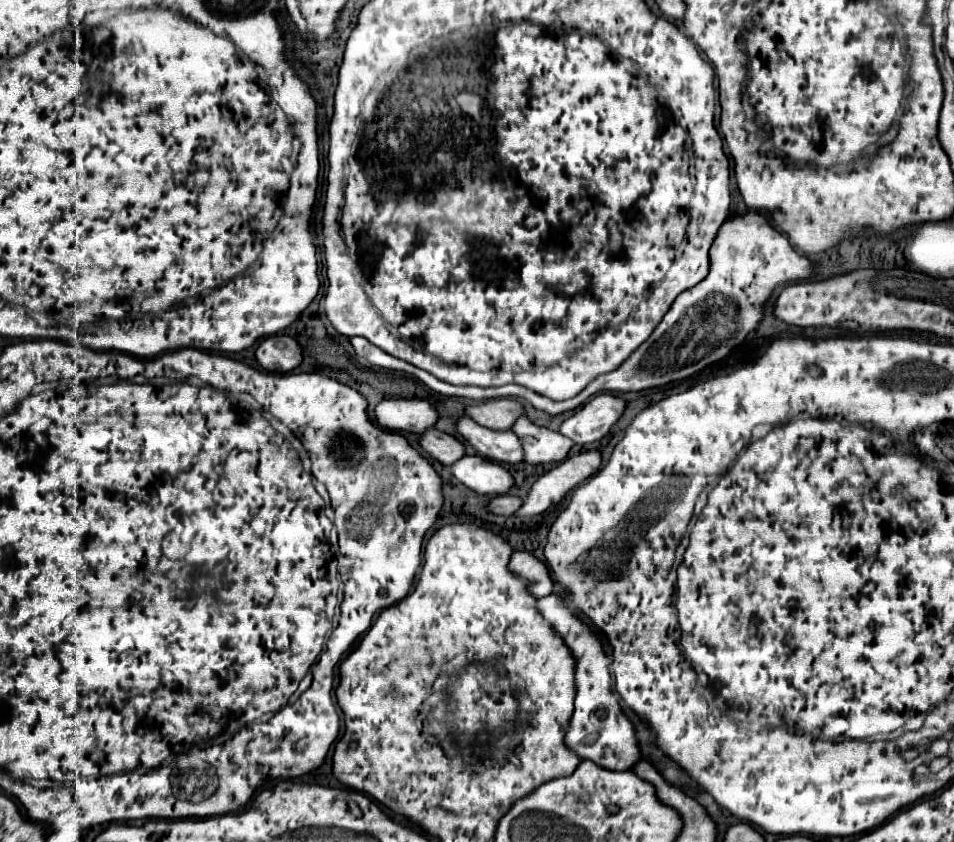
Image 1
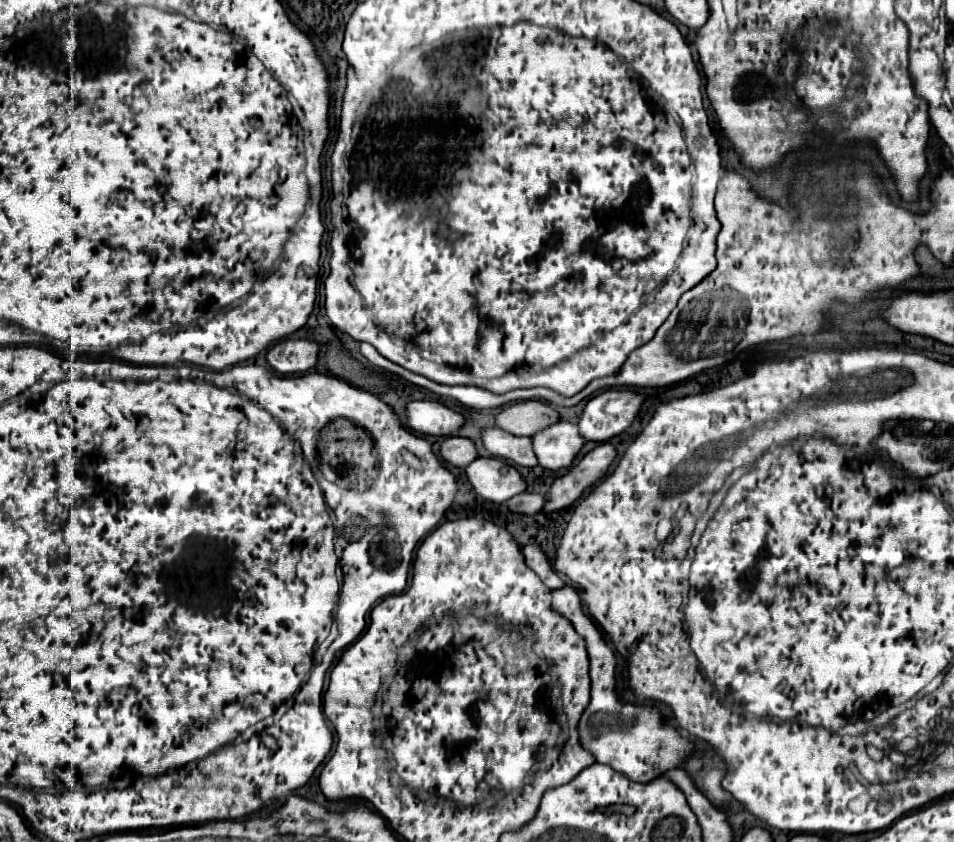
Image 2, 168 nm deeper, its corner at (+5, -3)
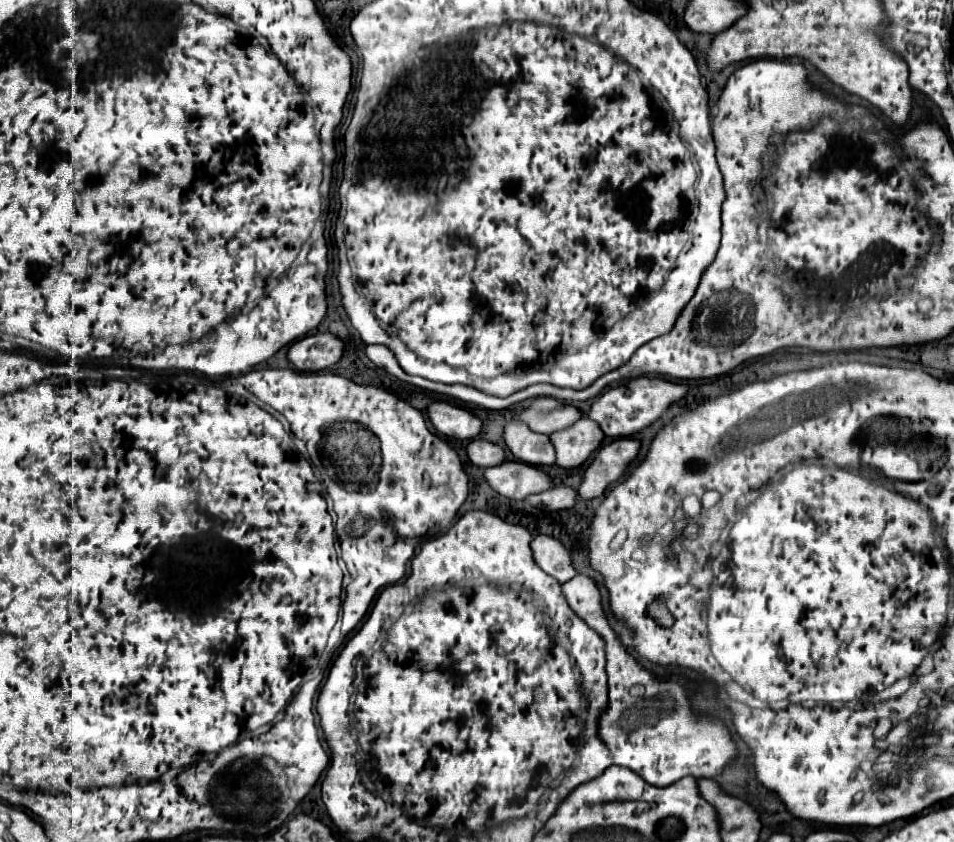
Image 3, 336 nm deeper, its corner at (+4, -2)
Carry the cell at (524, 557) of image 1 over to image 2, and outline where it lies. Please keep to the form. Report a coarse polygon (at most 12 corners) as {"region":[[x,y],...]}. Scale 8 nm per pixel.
{"region":[[528,544],[522,548],[526,566],[550,590],[564,586],[544,552]]}

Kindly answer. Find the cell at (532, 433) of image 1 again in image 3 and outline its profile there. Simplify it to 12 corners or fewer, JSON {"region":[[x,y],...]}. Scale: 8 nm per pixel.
{"region":[[589,417],[551,435],[557,465],[575,469],[603,443]]}

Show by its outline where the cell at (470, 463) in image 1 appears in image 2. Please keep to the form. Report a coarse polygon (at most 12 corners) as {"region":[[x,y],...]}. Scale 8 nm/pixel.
{"region":[[498,458],[464,468],[474,492],[506,502],[526,490],[518,470]]}

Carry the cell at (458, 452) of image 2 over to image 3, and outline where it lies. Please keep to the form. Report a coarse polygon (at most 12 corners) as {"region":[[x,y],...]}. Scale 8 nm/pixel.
{"region":[[475,439],[467,455],[477,467],[493,467],[505,461],[501,445]]}

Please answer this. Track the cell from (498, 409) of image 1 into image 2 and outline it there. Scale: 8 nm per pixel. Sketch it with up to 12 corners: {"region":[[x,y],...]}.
{"region":[[540,400],[508,404],[496,426],[514,436],[532,436],[558,412]]}

